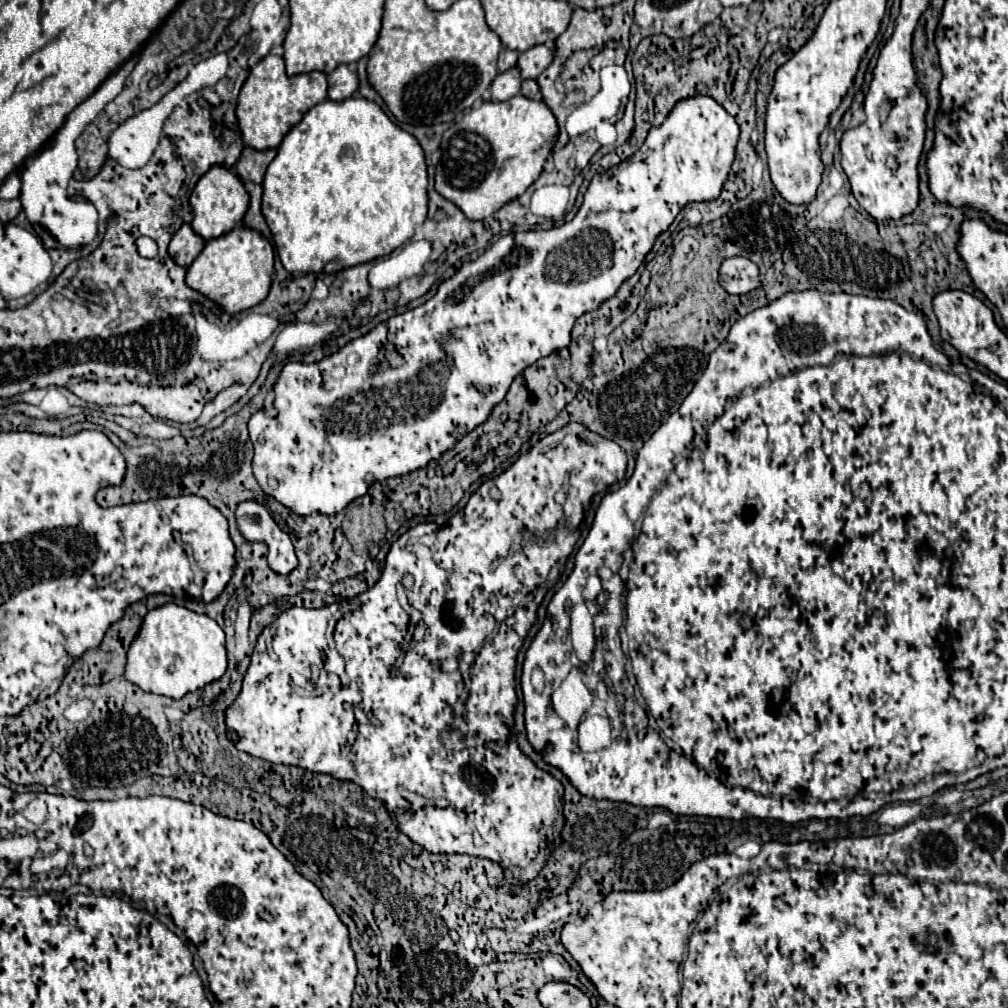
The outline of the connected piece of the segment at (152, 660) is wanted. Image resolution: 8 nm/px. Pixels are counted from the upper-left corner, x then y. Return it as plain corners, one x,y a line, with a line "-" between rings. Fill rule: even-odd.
165,603
147,611
137,635
129,643
125,679
147,693
181,699
185,693
219,679
225,669
227,653
223,629
207,615
199,615
177,603

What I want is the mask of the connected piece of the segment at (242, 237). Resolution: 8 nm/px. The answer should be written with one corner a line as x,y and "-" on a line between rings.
239,227
205,243
199,257
187,267
185,283
215,301
223,313
235,315
255,307
259,301
263,301
263,297
267,297
267,289
271,289
271,269
271,243
261,237
261,233
251,233
251,229

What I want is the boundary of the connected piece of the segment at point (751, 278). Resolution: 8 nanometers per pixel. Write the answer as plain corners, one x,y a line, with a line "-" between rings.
729,257
719,267
719,283
733,295
749,293
759,287
759,269
747,257

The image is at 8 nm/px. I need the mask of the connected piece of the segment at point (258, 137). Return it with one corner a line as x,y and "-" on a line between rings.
267,55
251,69
247,81
239,91
235,117
241,129
243,145
257,151
277,149
283,137
291,131
291,127
297,125
311,107
315,107
325,99
327,99
327,77
323,73
313,71
289,77
285,73
283,59

